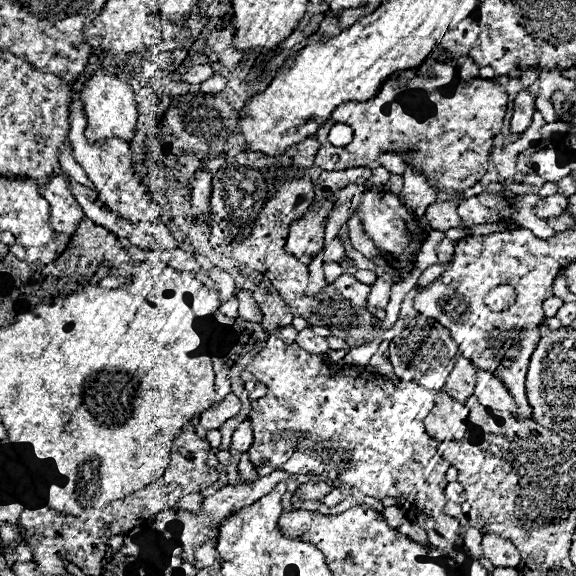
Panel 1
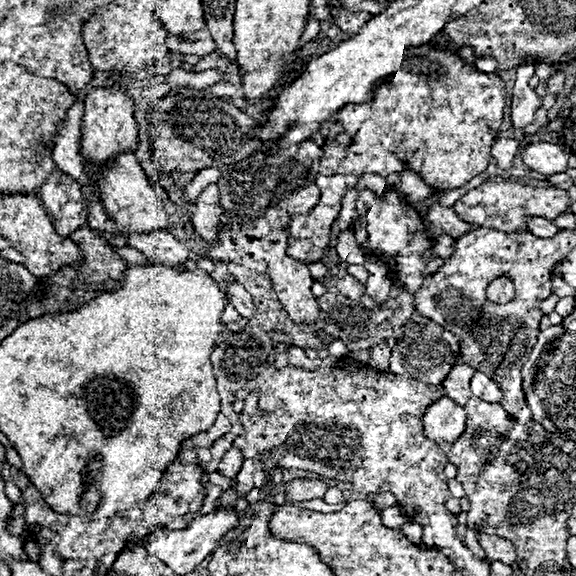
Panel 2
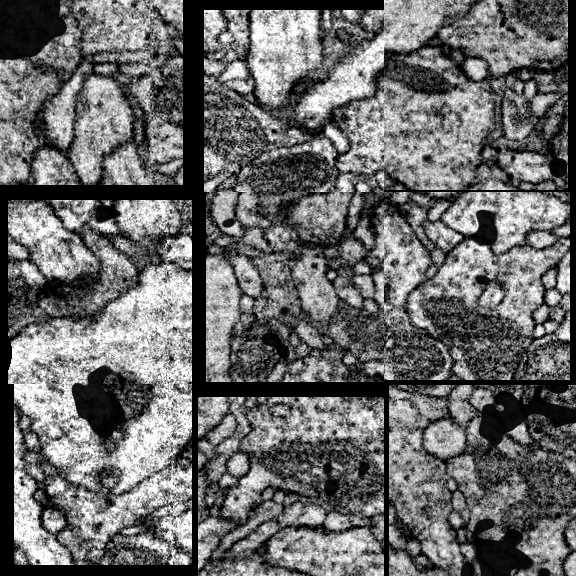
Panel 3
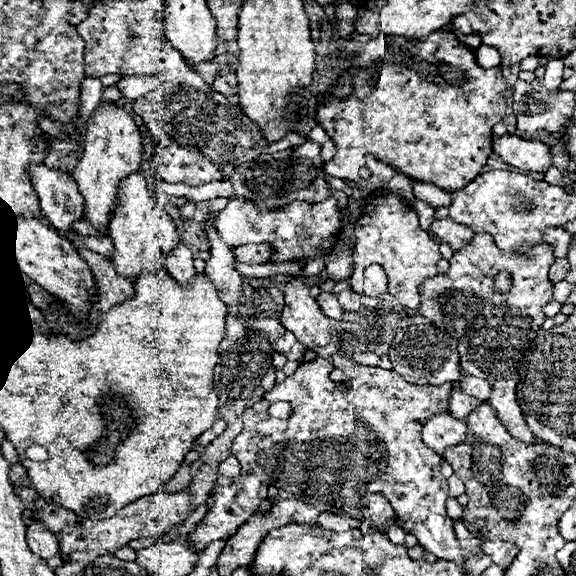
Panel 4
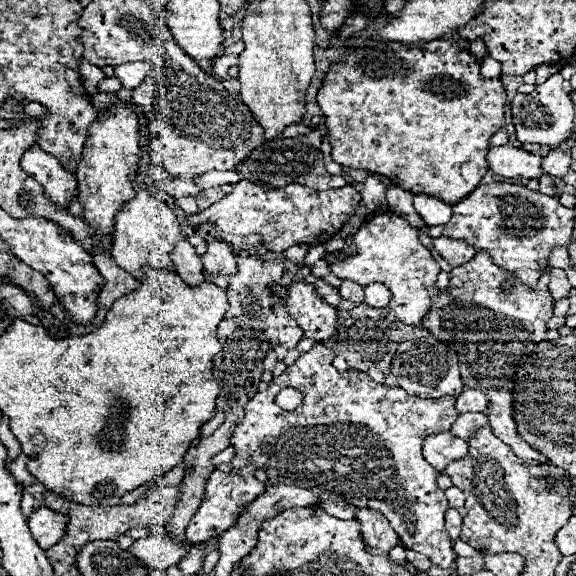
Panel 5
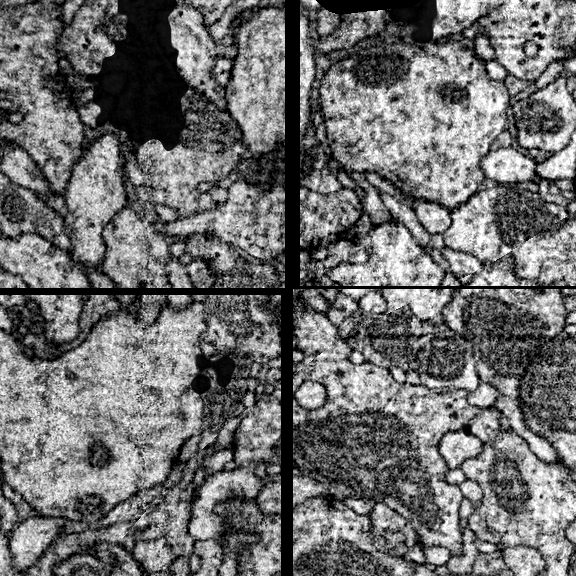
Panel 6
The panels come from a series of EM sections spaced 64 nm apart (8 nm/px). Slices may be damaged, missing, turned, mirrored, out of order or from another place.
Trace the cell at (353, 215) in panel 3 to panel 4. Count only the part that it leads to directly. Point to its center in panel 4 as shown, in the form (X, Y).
(270, 181)

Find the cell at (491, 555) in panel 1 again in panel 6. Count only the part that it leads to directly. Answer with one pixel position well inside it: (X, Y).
(527, 564)

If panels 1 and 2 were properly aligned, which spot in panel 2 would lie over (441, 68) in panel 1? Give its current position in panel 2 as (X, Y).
(438, 63)

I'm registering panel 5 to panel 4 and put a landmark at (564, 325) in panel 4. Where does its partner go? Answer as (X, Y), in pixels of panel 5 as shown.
(563, 338)

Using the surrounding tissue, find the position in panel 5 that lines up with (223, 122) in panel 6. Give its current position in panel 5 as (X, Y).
(236, 115)

